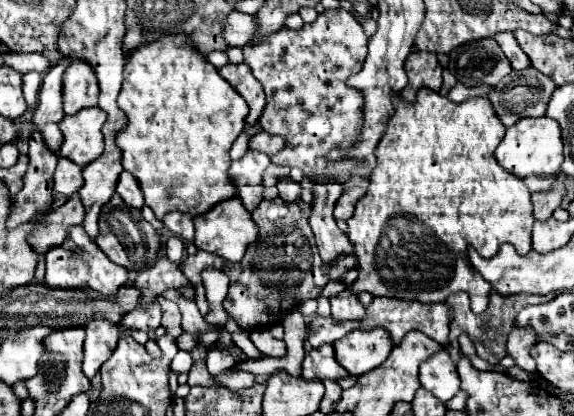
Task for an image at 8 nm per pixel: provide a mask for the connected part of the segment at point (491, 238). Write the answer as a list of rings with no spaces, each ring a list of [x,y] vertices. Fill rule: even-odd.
[[[419,89],[417,93],[417,103],[409,105],[405,103],[401,97],[397,97],[395,101],[395,115],[389,119],[387,129],[383,133],[383,137],[377,143],[375,149],[375,157],[377,157],[377,165],[371,171],[369,177],[369,191],[367,195],[357,203],[355,215],[347,221],[347,237],[353,241],[353,245],[357,245],[357,267],[359,267],[359,279],[355,281],[355,285],[351,289],[357,289],[359,293],[367,291],[373,297],[393,297],[393,299],[403,299],[403,301],[419,301],[419,303],[443,303],[449,295],[453,293],[467,293],[471,299],[471,311],[475,315],[481,315],[487,305],[489,305],[489,295],[491,295],[491,285],[483,281],[483,277],[479,273],[471,273],[471,265],[469,265],[469,257],[467,257],[467,247],[473,245],[481,257],[493,257],[499,247],[503,243],[511,243],[519,255],[527,255],[531,251],[531,227],[535,223],[533,213],[531,213],[531,193],[525,187],[525,183],[509,173],[505,173],[501,169],[501,165],[497,165],[495,161],[495,147],[501,143],[501,137],[505,135],[505,127],[501,125],[501,121],[497,121],[497,117],[493,117],[493,109],[489,109],[489,101],[483,99],[467,99],[459,105],[455,105],[453,101],[445,99],[441,93],[435,93],[431,89]]]

